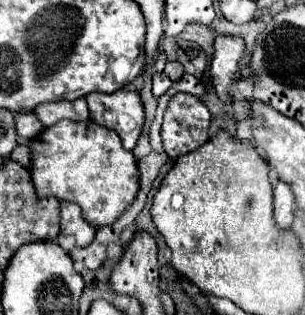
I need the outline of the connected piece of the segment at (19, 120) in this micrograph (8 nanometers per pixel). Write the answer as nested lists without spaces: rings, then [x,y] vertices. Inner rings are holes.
[[[18,113],[16,115],[16,133],[24,139],[36,139],[44,131],[44,125],[34,113]]]

